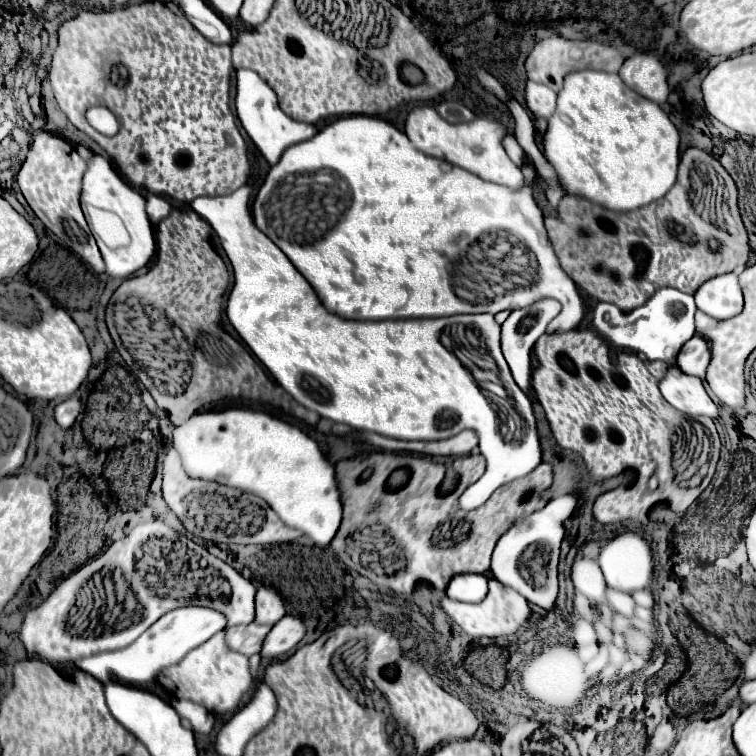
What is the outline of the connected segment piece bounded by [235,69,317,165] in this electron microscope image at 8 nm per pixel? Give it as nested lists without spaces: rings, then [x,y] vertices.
[[[237,69],[237,97],[235,97],[235,107],[237,107],[237,117],[241,125],[245,127],[247,135],[253,139],[257,149],[263,153],[263,157],[275,165],[283,151],[291,147],[293,143],[301,143],[305,139],[311,139],[317,135],[317,127],[309,123],[301,123],[285,115],[279,105],[277,105],[277,95],[275,91],[255,73],[249,69]]]

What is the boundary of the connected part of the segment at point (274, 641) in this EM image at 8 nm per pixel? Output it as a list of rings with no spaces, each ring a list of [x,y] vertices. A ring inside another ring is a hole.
[[[293,615],[283,617],[273,627],[269,637],[265,639],[261,657],[279,657],[279,655],[295,649],[301,643],[301,639],[305,637],[305,633],[307,633],[307,627],[301,617],[293,617]]]

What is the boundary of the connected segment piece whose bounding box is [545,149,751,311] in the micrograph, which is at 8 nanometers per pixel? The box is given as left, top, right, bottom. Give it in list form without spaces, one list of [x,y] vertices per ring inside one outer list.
[[[687,149],[693,161],[681,161],[677,183],[673,189],[643,209],[619,213],[609,211],[603,205],[583,201],[581,197],[565,197],[559,203],[559,211],[545,217],[547,233],[561,261],[563,271],[591,297],[617,305],[621,311],[631,311],[643,305],[651,291],[657,287],[677,287],[685,293],[695,293],[707,279],[731,273],[751,255],[747,229],[739,219],[737,189],[725,167],[707,151]]]

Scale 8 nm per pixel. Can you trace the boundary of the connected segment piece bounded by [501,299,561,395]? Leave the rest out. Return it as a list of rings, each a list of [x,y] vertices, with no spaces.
[[[545,299],[545,301],[539,301],[537,305],[531,305],[529,309],[517,309],[513,311],[507,321],[501,325],[501,351],[503,351],[503,357],[511,369],[511,375],[513,375],[513,381],[517,383],[517,387],[529,395],[531,391],[531,349],[535,345],[535,341],[545,333],[547,329],[547,323],[561,311],[561,303],[559,301],[553,301],[553,299]]]

